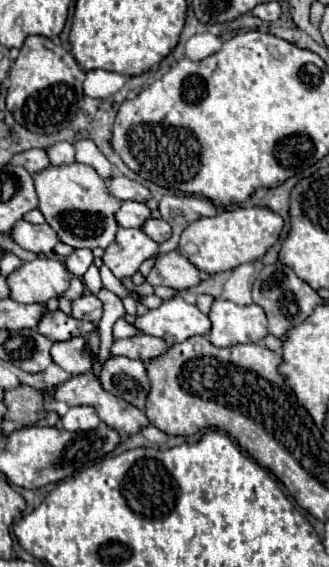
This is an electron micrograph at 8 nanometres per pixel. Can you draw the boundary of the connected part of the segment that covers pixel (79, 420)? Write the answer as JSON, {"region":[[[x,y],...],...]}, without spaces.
{"region":[[[75,406],[75,408],[69,408],[69,412],[61,418],[65,430],[71,430],[71,432],[79,432],[79,430],[93,430],[99,426],[99,416],[95,412],[95,408],[91,406]]]}

